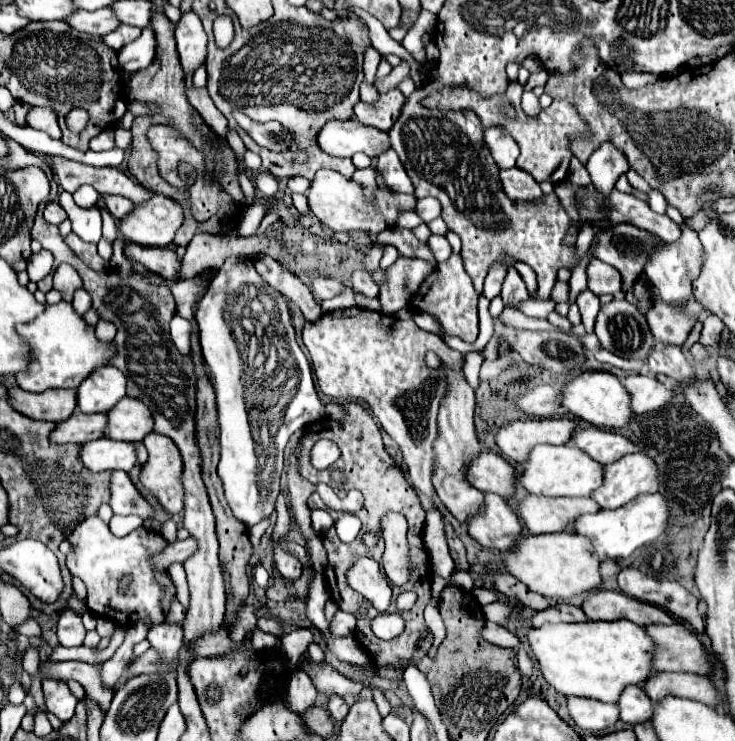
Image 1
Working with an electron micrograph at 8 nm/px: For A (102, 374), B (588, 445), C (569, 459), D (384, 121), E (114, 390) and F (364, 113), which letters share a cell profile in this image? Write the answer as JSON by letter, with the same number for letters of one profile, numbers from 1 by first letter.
{"A":1,"B":2,"C":3,"D":4,"E":1,"F":4}

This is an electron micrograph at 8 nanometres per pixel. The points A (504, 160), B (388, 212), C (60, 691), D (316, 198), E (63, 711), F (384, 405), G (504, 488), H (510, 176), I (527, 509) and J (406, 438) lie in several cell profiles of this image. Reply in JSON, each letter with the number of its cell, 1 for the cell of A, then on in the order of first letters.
{"A":1,"B":2,"C":3,"D":2,"E":3,"F":4,"G":5,"H":6,"I":7,"J":4}

